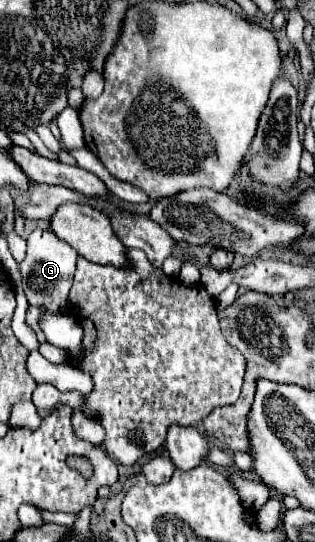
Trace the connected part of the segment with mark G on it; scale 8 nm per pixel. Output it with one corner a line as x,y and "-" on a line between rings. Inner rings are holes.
34,230
26,238
26,244
28,252
22,262
22,286
30,306
44,306
50,312
64,312
66,296
70,292
72,278
76,272
78,252
66,242
58,240
50,230

